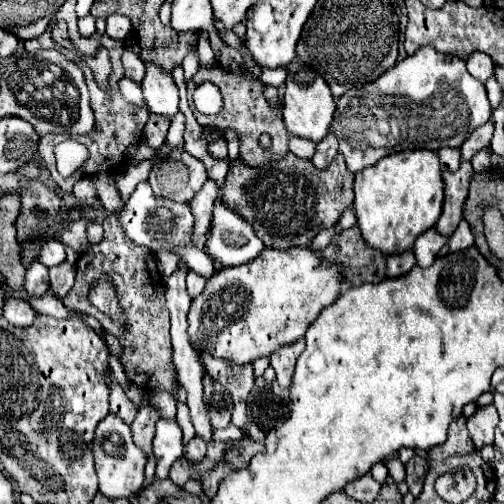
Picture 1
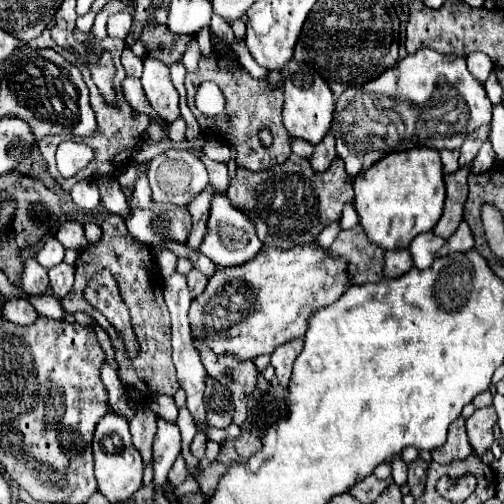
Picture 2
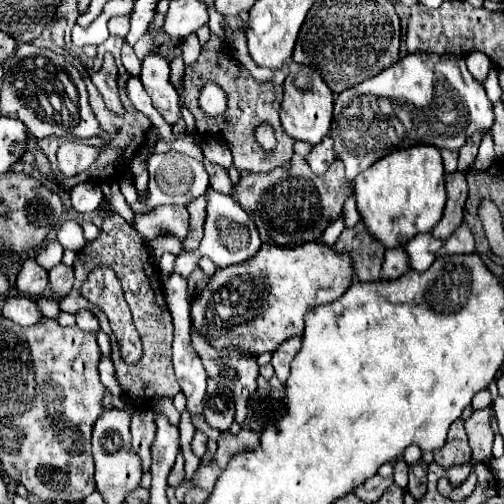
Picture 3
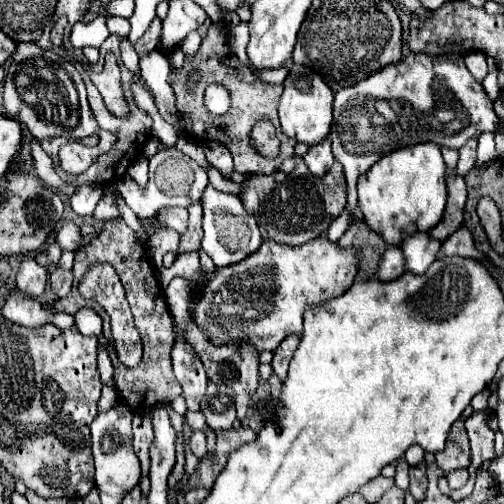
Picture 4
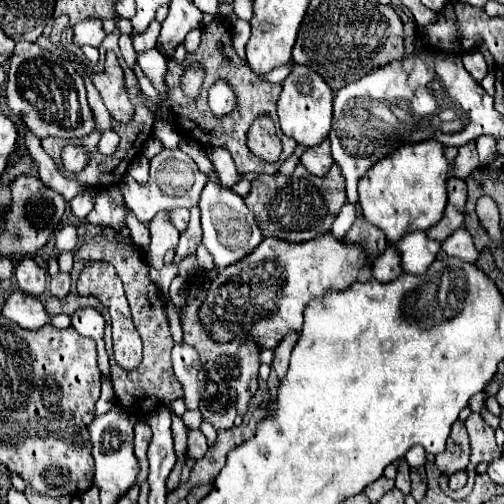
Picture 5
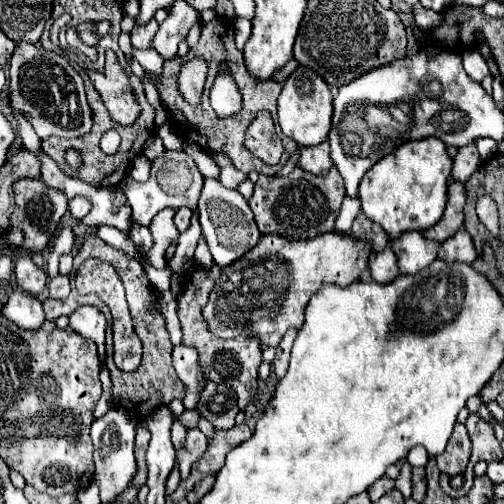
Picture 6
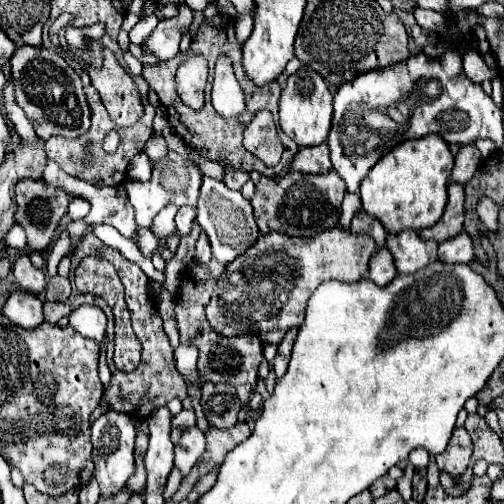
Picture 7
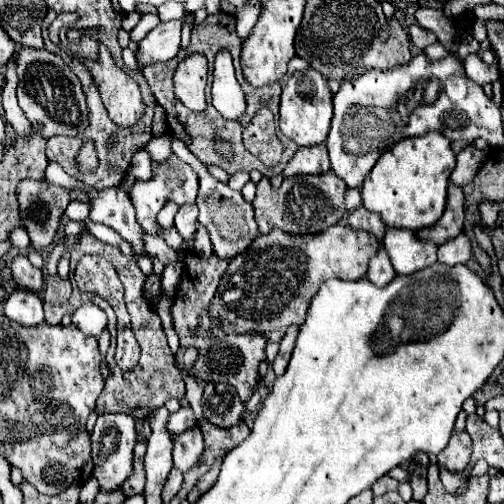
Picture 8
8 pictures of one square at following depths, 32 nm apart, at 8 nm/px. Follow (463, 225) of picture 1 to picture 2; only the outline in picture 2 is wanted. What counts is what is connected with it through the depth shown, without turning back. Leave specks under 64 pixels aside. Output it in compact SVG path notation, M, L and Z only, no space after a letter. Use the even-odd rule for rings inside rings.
M462 222L458 226L458 230L446 240L448 252L468 252L472 246L474 246L474 236L472 236L470 226L466 222Z

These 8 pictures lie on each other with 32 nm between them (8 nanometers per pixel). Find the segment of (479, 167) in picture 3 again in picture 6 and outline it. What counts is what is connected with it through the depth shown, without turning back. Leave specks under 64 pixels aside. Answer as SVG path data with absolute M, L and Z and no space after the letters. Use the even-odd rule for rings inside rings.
M479 138L476 147L483 162L491 159L498 151L497 143L491 138Z

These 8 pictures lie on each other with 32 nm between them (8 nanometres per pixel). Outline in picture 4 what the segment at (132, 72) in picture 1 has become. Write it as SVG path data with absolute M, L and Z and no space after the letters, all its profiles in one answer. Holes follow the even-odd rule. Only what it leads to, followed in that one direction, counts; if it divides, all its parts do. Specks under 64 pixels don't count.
M122 38L122 44L120 44L120 50L122 50L122 62L124 62L124 66L130 70L130 72L138 72L140 70L140 58L138 58L138 54L136 54L136 50L132 48L132 44L126 40L126 38Z

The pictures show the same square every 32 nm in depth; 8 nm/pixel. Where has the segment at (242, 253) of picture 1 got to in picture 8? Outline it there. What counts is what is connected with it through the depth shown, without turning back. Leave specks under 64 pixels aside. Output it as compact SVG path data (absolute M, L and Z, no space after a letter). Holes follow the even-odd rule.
M166 130L166 136L170 138L170 146L172 146L172 152L188 162L198 178L200 178L200 192L198 192L198 200L196 200L196 206L200 208L200 216L198 216L198 224L202 224L208 234L210 234L210 240L212 240L212 248L214 248L214 254L220 258L220 260L232 260L234 256L242 254L252 242L254 238L258 236L258 226L256 226L256 220L254 220L254 208L252 204L248 204L240 192L228 188L228 184L224 182L218 182L216 178L212 178L204 164L186 148L186 144L182 140L178 140L170 130Z

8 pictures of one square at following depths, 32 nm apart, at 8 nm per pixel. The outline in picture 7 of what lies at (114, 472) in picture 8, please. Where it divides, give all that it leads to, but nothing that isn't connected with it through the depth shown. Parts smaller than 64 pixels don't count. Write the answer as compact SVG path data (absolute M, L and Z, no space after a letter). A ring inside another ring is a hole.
M108 410L92 424L92 444L94 444L94 478L100 484L100 496L110 498L126 488L126 482L134 474L134 438L136 438L136 418L128 416L126 412L112 412Z

